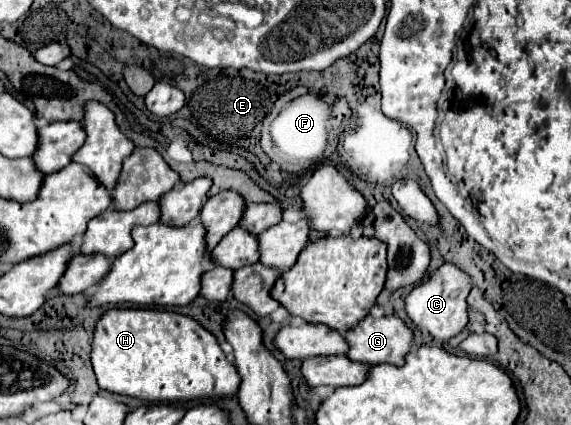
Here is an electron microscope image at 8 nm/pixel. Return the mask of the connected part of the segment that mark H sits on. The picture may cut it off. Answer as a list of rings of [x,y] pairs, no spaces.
[[[109,309],[105,311],[91,341],[91,363],[101,389],[119,395],[131,395],[145,401],[191,401],[203,397],[229,397],[239,387],[239,373],[219,347],[215,335],[201,327],[195,319],[173,311],[147,309]]]

